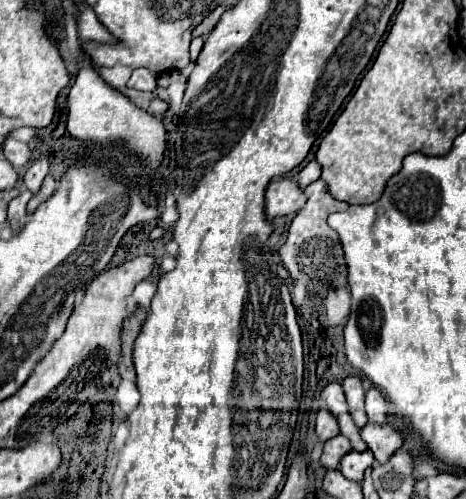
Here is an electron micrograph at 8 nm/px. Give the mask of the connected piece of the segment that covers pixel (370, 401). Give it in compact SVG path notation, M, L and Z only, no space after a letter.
M375 386L369 388L365 394L365 412L369 422L375 422L375 424L383 424L389 416L389 402Z

